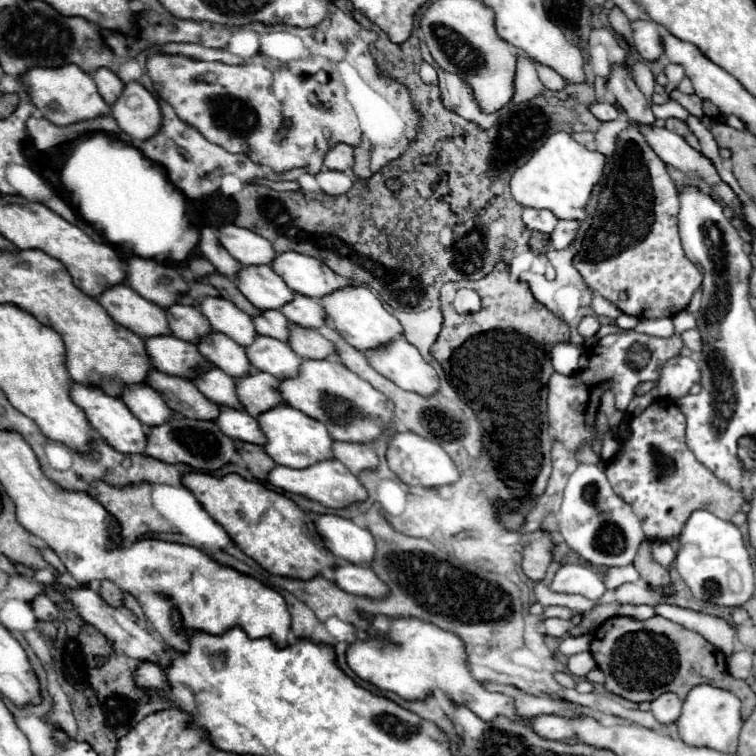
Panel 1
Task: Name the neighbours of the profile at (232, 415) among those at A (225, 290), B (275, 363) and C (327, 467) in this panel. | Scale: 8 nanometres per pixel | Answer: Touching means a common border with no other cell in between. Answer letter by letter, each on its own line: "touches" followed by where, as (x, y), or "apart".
A: apart
B: apart
C: apart

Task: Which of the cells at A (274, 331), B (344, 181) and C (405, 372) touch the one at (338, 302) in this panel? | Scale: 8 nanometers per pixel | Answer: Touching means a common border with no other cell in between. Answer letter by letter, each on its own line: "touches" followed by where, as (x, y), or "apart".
A: apart
B: apart
C: touches (383, 344)

